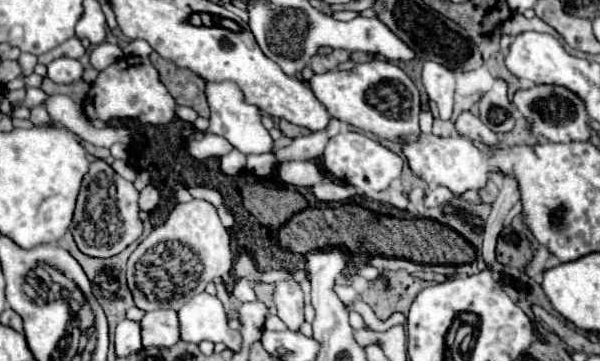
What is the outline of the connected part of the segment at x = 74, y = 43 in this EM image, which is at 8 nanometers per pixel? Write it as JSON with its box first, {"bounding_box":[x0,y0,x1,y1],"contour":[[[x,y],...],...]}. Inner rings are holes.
{"bounding_box":[38,38,86,64],"contour":[[[70,38],[66,42],[62,42],[60,46],[56,46],[54,50],[38,56],[38,62],[40,64],[50,64],[52,60],[56,58],[62,58],[62,56],[68,56],[68,58],[82,58],[86,52],[86,48],[82,46],[82,42],[78,38]]]}

